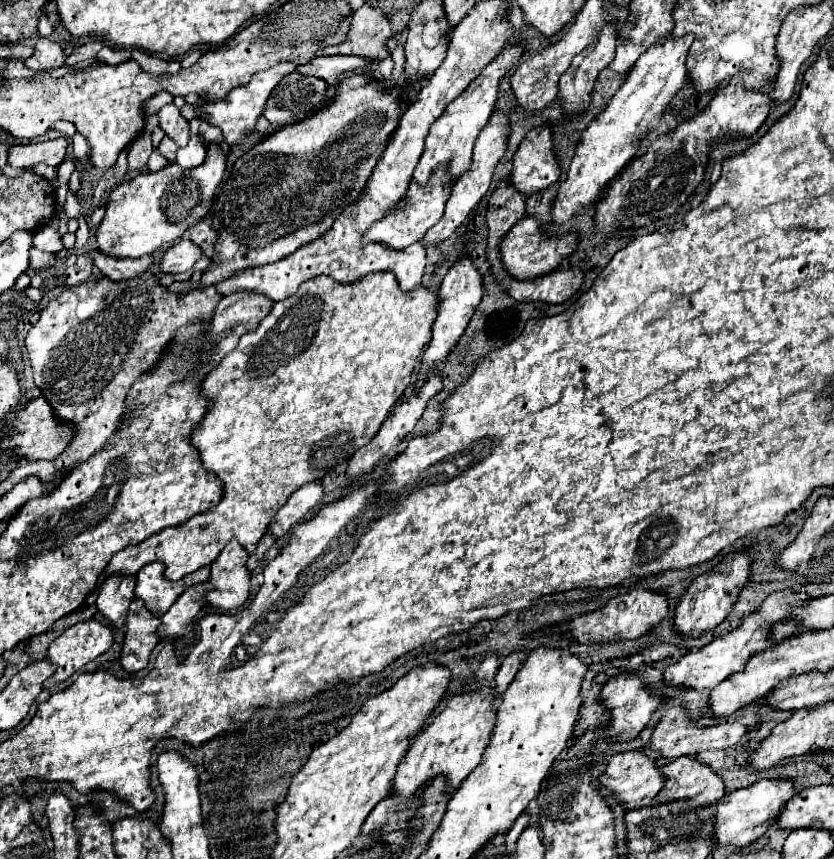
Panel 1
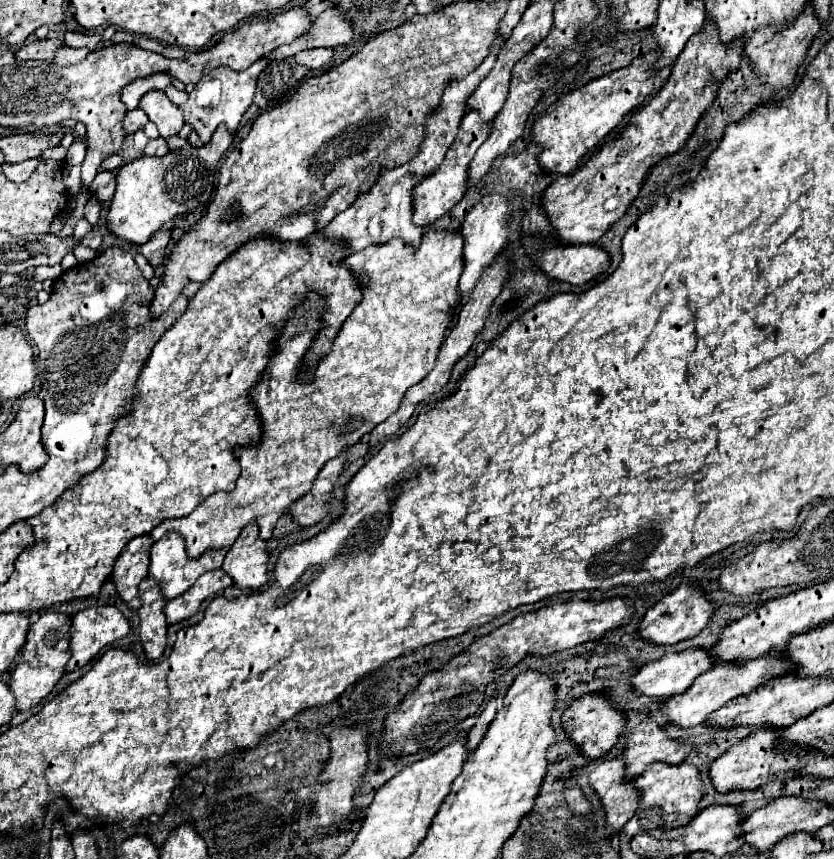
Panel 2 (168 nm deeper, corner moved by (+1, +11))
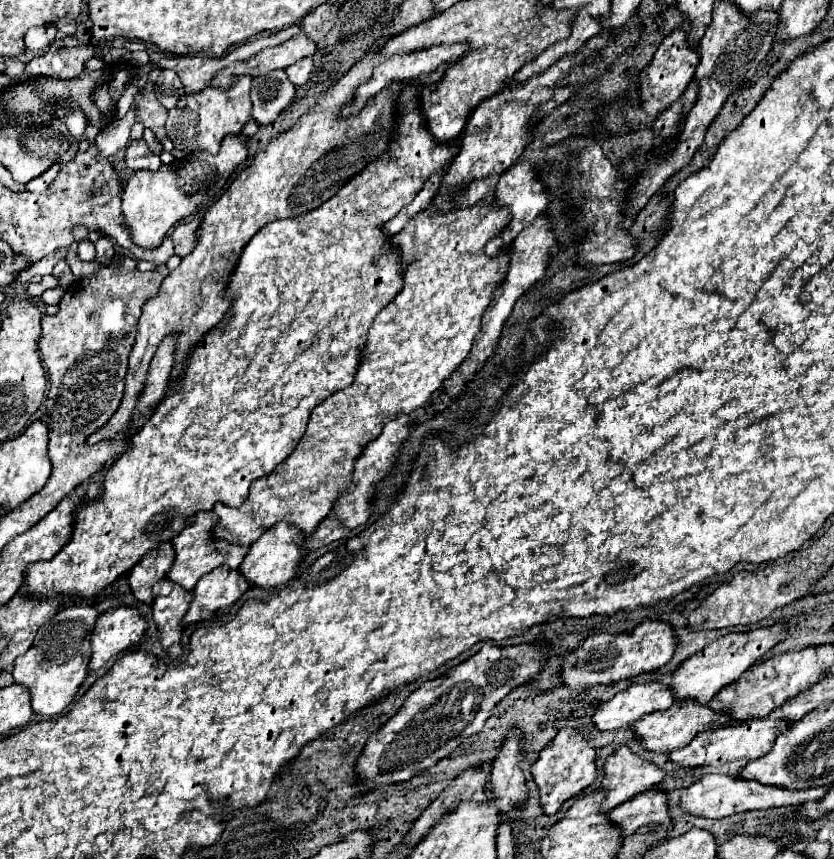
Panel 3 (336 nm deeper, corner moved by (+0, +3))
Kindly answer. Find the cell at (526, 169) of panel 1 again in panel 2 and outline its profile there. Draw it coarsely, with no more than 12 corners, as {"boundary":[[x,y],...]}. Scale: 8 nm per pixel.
{"boundary":[[658,50],[556,100],[536,122],[540,166],[572,174],[672,64]]}

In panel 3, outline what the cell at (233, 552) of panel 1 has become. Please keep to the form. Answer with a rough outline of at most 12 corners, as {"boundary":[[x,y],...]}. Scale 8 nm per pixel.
{"boundary":[[287,522],[263,532],[239,572],[275,588],[295,576],[303,538]]}

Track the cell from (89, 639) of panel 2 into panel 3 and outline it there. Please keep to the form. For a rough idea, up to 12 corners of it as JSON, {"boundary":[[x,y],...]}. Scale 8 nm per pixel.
{"boundary":[[133,608],[103,612],[89,670],[135,646],[147,622]]}

